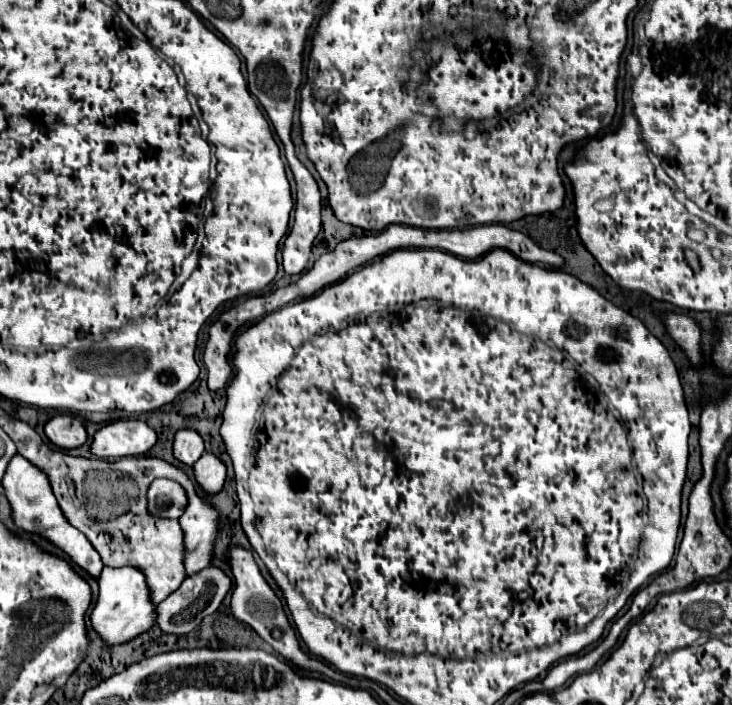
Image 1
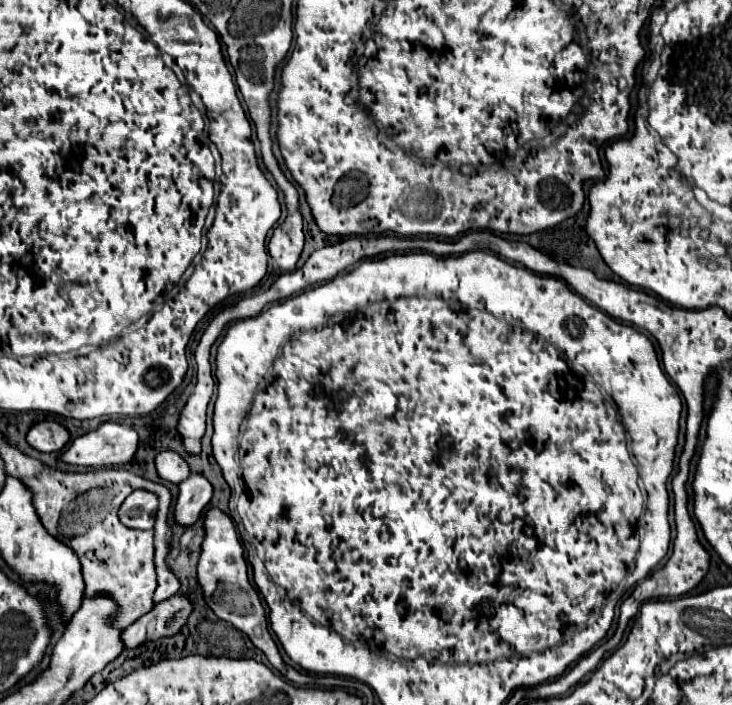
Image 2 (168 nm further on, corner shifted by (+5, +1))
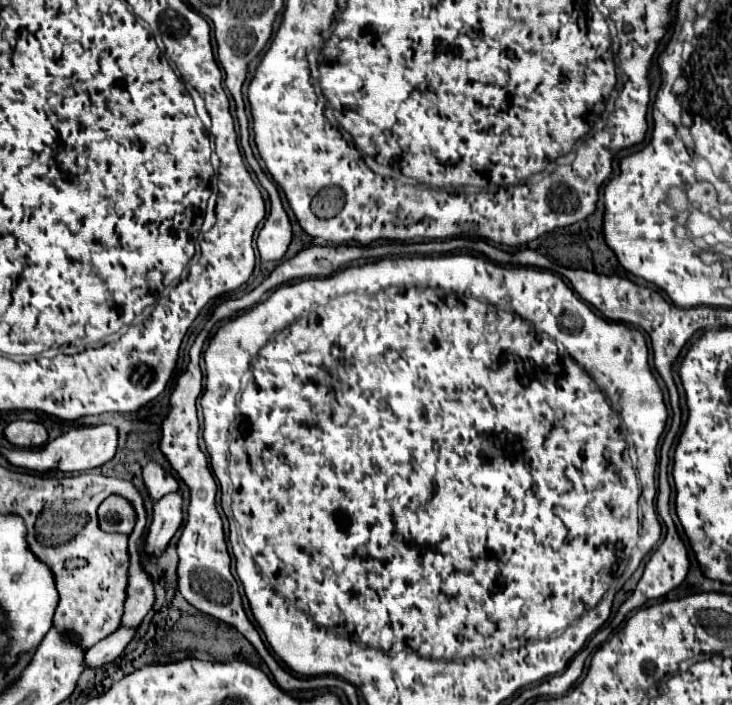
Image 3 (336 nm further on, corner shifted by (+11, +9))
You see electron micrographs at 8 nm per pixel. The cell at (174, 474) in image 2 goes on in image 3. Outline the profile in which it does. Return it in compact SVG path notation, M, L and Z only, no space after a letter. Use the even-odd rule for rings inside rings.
M149 462L143 468L143 482L147 488L147 494L153 502L161 500L161 496L167 496L171 492L177 492L179 484L173 474L167 474L157 462Z

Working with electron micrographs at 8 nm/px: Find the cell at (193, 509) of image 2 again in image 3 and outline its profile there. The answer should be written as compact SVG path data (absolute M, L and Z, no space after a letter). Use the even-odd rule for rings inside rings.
M175 492L175 494L161 498L153 506L153 520L149 524L149 530L145 536L145 548L143 548L147 556L161 556L169 540L175 536L183 520L181 502L183 502L181 494Z

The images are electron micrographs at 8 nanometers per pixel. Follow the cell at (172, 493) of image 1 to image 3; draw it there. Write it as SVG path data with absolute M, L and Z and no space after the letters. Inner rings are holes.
M109 496L97 510L99 528L111 534L129 534L135 526L135 510L121 496Z

